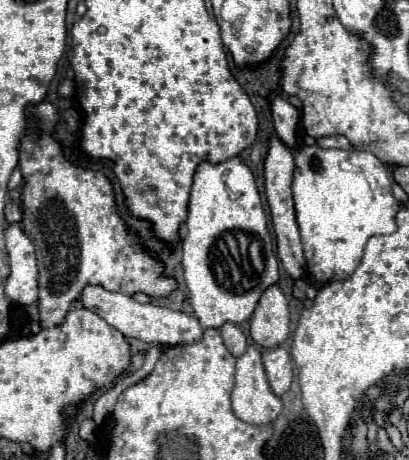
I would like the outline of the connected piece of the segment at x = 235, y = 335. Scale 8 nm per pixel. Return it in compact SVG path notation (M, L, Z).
M224 324L220 328L220 334L222 334L224 344L230 350L230 354L234 354L234 358L238 358L238 356L242 356L246 352L248 340L246 340L246 336L234 324Z

